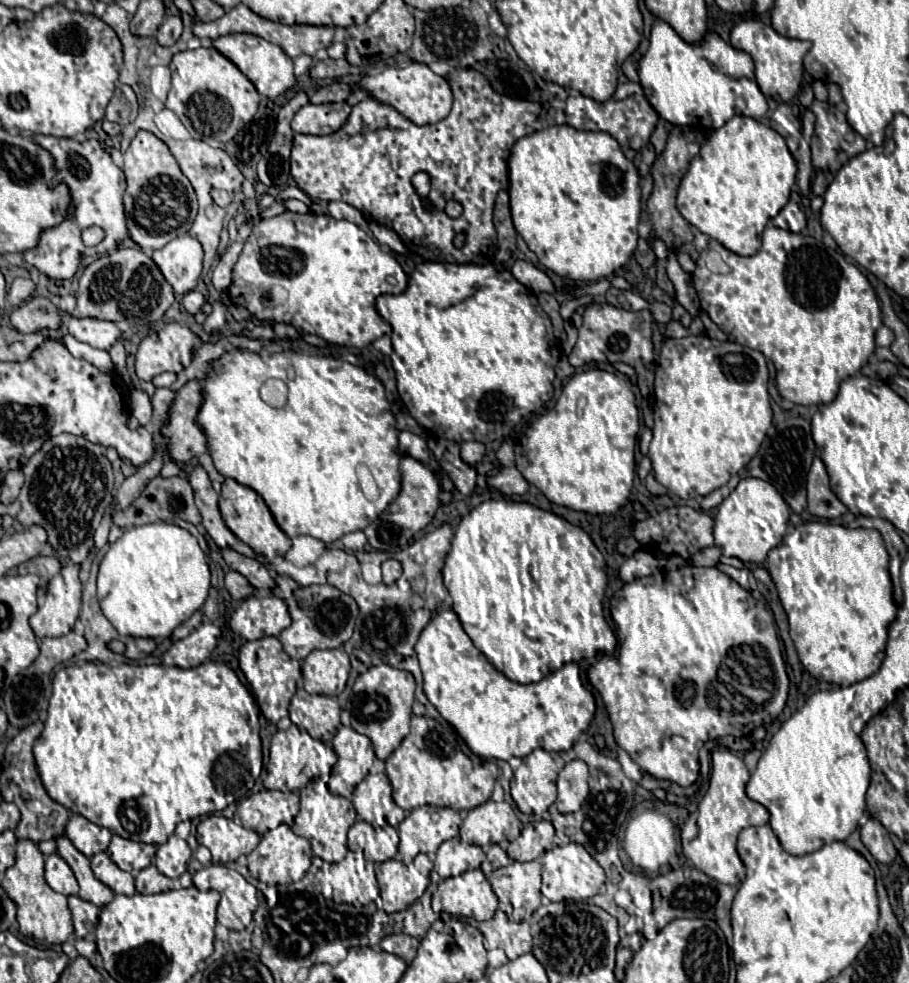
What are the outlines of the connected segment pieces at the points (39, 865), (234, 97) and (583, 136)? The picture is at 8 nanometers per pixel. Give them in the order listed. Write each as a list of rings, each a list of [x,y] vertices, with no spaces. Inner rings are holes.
[[[21,839],[17,841],[17,861],[13,867],[5,871],[1,887],[17,903],[19,931],[25,937],[33,937],[35,941],[41,941],[47,945],[59,945],[59,943],[65,943],[67,937],[73,933],[71,911],[67,907],[67,897],[53,891],[47,885],[43,877],[43,867],[45,867],[45,861],[37,843],[31,843],[31,839]]]
[[[199,47],[193,51],[175,53],[169,69],[173,85],[165,105],[181,119],[191,137],[227,143],[254,119],[259,105],[255,85],[217,49]]]
[[[551,125],[519,139],[507,165],[513,225],[547,269],[571,281],[597,281],[627,263],[637,247],[641,177],[611,135]]]

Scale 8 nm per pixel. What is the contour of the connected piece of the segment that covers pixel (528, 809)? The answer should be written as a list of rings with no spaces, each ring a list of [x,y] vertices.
[[[535,749],[523,759],[511,777],[511,795],[521,813],[541,817],[555,803],[557,773],[553,757],[543,749]]]

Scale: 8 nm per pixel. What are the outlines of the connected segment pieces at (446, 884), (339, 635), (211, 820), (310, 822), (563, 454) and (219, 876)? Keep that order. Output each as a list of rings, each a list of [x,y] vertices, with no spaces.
[[[479,869],[445,879],[439,883],[437,893],[443,901],[443,911],[451,915],[487,921],[497,911],[497,895]]]
[[[331,585],[301,587],[293,593],[291,599],[287,599],[287,607],[293,623],[281,631],[279,641],[291,659],[305,659],[315,649],[343,647],[343,643],[351,637],[355,619],[359,615],[359,609],[353,597],[349,597],[347,593],[341,593]]]
[[[209,815],[197,825],[197,841],[213,853],[215,863],[235,861],[259,845],[259,835],[223,815]]]
[[[311,779],[311,783],[301,791],[301,811],[295,817],[293,831],[309,839],[311,849],[317,857],[329,863],[337,863],[337,861],[343,861],[343,857],[347,855],[347,831],[355,823],[355,819],[357,819],[357,813],[349,799],[329,793],[327,785],[321,779]]]
[[[591,368],[571,377],[563,387],[553,411],[539,417],[526,428],[521,445],[529,465],[517,465],[521,475],[541,489],[541,493],[557,505],[571,507],[575,511],[609,515],[625,505],[635,477],[633,449],[639,432],[639,411],[631,383],[621,381],[606,370]]]
[[[209,865],[197,871],[192,877],[193,884],[200,891],[215,890],[221,893],[217,909],[217,921],[233,931],[243,931],[259,907],[257,889],[245,881],[235,869],[226,865]]]

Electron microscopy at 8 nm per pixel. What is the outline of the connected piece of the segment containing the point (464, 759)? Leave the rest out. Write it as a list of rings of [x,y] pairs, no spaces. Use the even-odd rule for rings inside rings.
[[[431,717],[411,719],[411,733],[391,753],[385,765],[393,785],[393,799],[405,811],[423,805],[469,811],[491,797],[499,773],[495,763],[481,760],[477,756],[474,760],[463,753],[457,745],[457,733]]]

